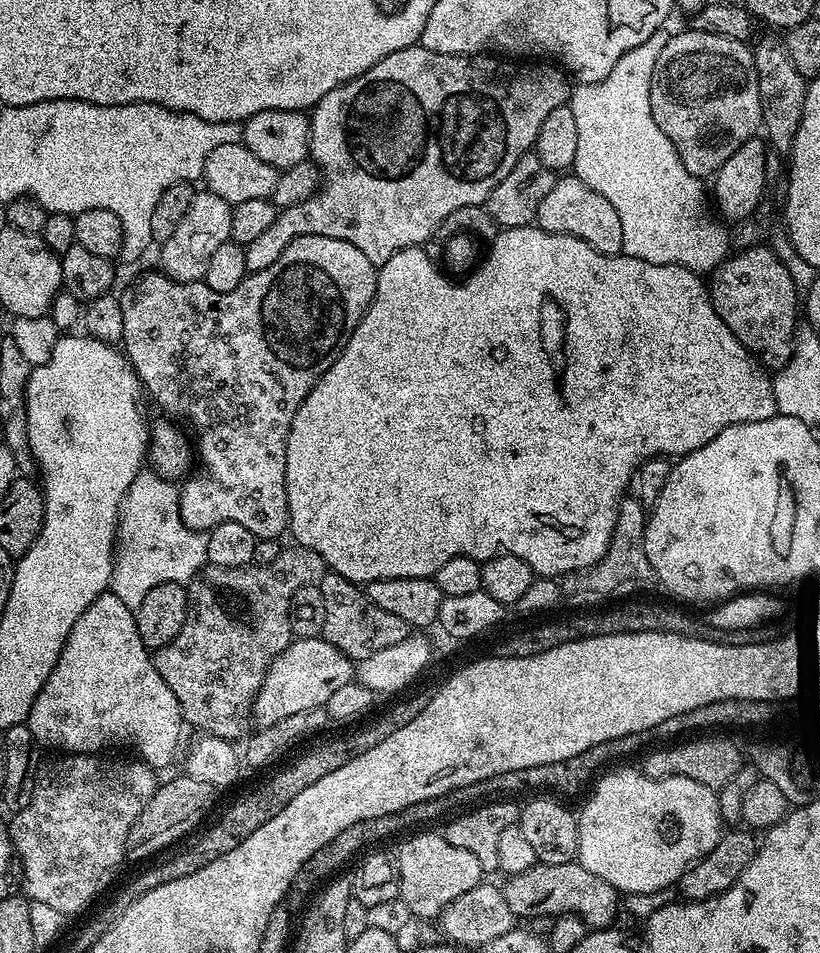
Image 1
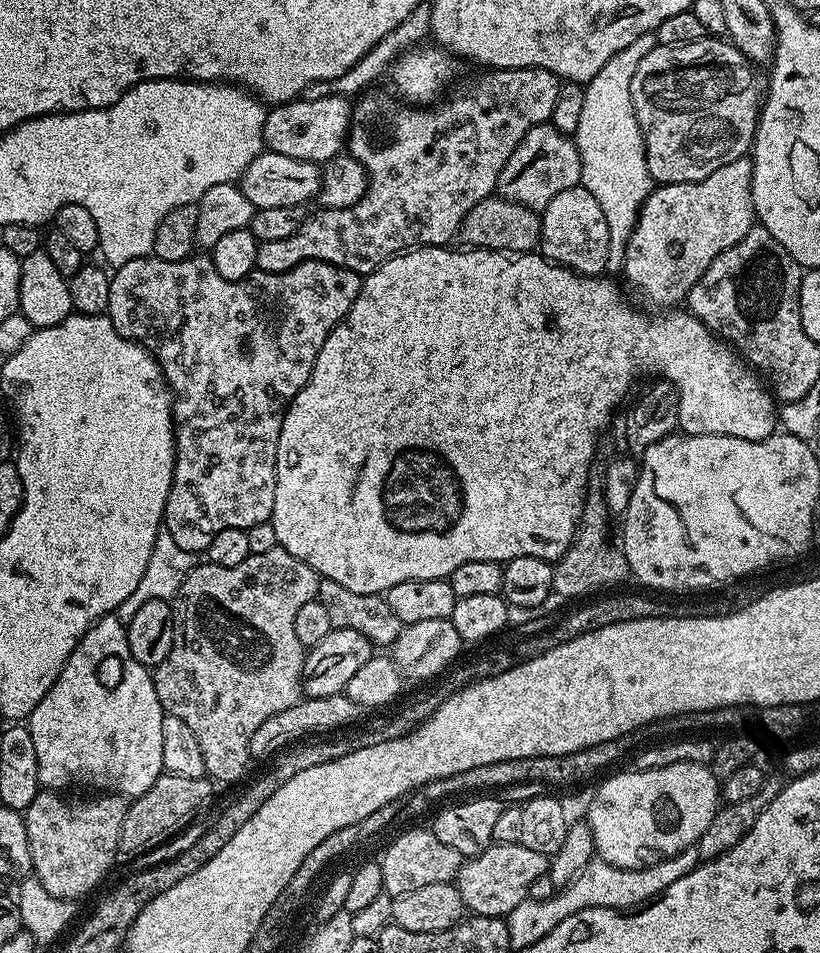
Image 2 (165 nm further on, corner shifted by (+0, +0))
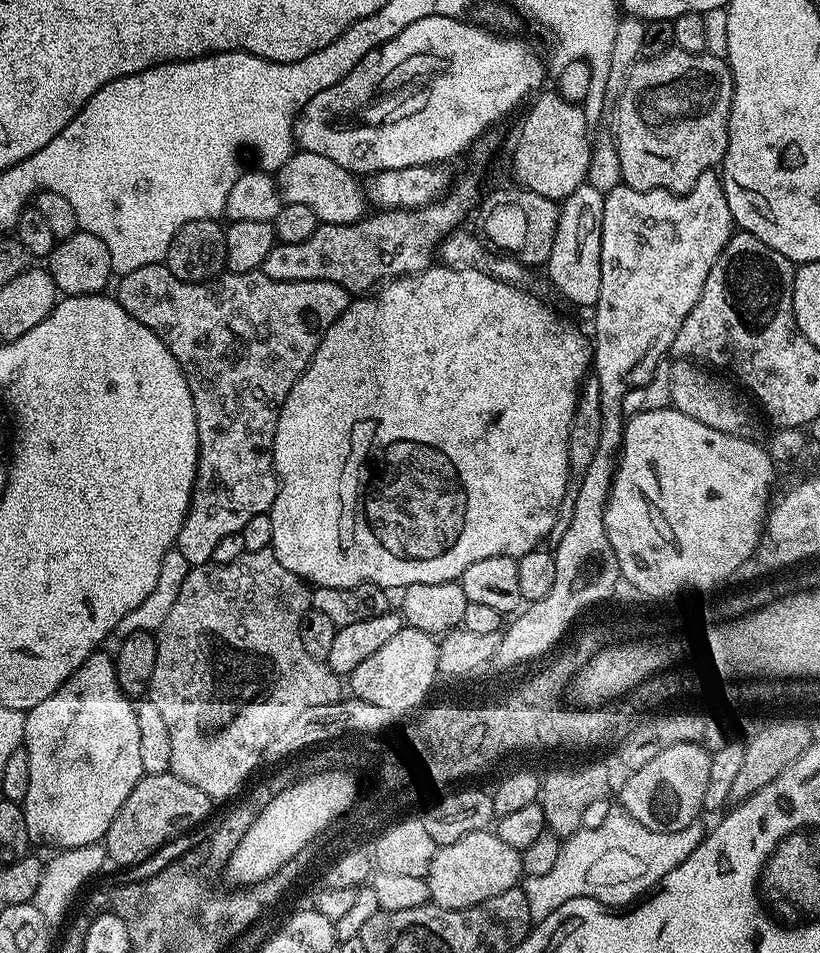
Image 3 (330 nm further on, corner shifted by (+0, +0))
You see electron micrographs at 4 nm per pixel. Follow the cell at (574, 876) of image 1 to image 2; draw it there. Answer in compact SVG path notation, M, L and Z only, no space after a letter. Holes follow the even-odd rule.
M494 842L481 856L469 859L461 867L454 883L469 913L504 918L510 910L514 910L514 906L518 906L518 902L526 899L531 883L549 871L548 864L549 857L538 854L538 850L530 850L525 844Z

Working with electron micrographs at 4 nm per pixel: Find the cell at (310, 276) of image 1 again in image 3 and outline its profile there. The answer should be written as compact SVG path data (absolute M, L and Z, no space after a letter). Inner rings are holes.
M163 263L142 266L133 272L125 272L119 277L119 280L120 285L117 286L116 292L114 291L115 300L132 315L135 323L154 330L154 334L158 334L158 338L162 338L166 350L170 350L170 354L174 354L178 366L182 366L184 380L190 386L190 394L194 398L194 414L198 422L198 466L196 467L196 481L192 487L192 501L188 507L186 518L182 522L182 530L178 534L175 547L180 549L182 558L186 558L188 565L207 564L212 559L214 546L218 546L218 538L226 538L226 534L240 532L242 526L246 526L246 522L250 522L250 518L258 518L258 514L271 513L278 487L276 467L272 464L272 447L280 411L294 382L298 382L300 375L308 369L308 363L318 350L326 330L330 330L332 323L347 310L350 293L342 286L325 280L278 282L274 278L266 278L266 274L259 270L228 272L217 276L215 280L207 280L205 284L191 284L174 278L174 274L170 274L170 270Z

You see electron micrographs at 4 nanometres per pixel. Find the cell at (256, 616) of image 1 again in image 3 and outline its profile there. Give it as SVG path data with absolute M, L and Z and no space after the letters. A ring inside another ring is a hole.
M263 548L257 552L242 553L234 562L225 564L198 564L189 567L186 582L182 582L182 590L178 590L178 598L174 606L170 606L170 614L166 614L166 622L158 625L156 637L156 657L154 658L154 674L150 674L150 682L146 693L147 699L158 706L162 718L166 721L166 730L170 733L170 771L173 776L182 778L182 782L190 782L190 786L198 786L202 794L206 794L214 802L220 802L227 796L235 797L244 779L255 770L264 760L266 746L270 746L274 734L278 734L284 727L290 726L302 710L310 710L310 706L326 706L335 704L341 699L341 677L337 676L323 660L310 658L306 654L306 646L302 646L300 623L310 607L310 588L299 576L295 576L282 562L278 562L276 553L271 548Z

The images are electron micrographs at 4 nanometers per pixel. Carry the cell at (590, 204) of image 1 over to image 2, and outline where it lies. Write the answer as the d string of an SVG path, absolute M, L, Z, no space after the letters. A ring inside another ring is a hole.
M577 186L550 198L540 216L539 255L581 276L598 276L608 268L609 250L610 230L606 230L602 206L598 206L598 198L590 190Z

